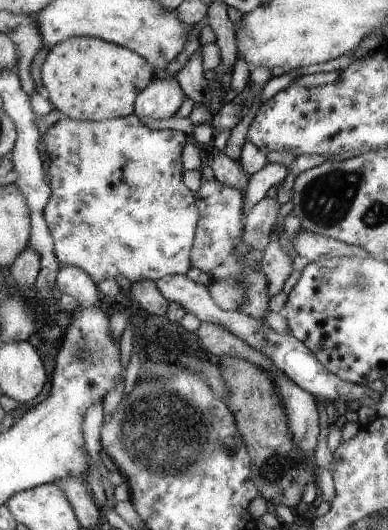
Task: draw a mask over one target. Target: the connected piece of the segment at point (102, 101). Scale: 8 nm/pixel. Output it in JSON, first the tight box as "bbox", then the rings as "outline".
{"bbox":[40,36,154,122],"outline":[[[86,36],[71,37],[52,46],[40,75],[55,109],[70,119],[91,122],[134,114],[136,97],[154,78],[153,67],[141,55]]]}

